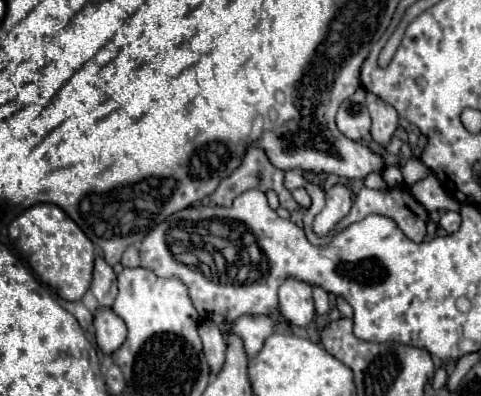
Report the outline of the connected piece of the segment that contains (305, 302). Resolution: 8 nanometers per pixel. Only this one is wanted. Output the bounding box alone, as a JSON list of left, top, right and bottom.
[280,278,314,326]

